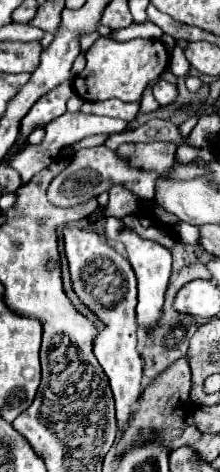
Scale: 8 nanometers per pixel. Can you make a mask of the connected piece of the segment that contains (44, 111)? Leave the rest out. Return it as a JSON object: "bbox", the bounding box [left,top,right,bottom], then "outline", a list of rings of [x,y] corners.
{"bbox":[20,81,74,137],"outline":[[[66,81],[66,83],[62,83],[62,87],[52,89],[50,93],[46,93],[46,97],[42,97],[38,103],[34,103],[30,113],[22,119],[22,125],[20,125],[22,137],[28,137],[36,127],[44,127],[50,121],[54,121],[56,117],[64,115],[66,113],[66,101],[72,95],[74,95],[72,83]]]}

